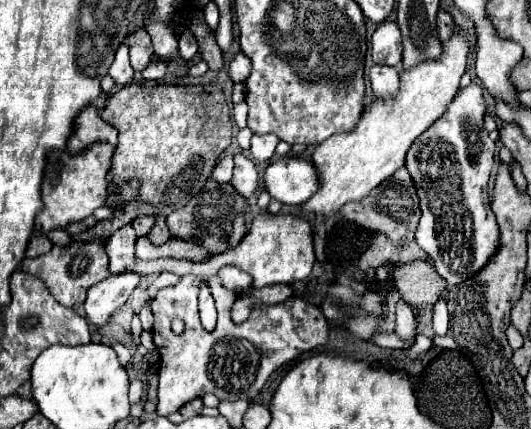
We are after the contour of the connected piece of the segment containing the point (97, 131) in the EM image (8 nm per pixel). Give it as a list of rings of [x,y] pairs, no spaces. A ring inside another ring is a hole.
[[[91,106],[91,108],[85,108],[77,116],[77,130],[75,130],[75,136],[71,136],[71,144],[67,146],[67,150],[73,156],[77,156],[83,150],[87,150],[99,142],[107,142],[115,148],[117,146],[117,132],[113,126],[103,122],[97,108]]]

